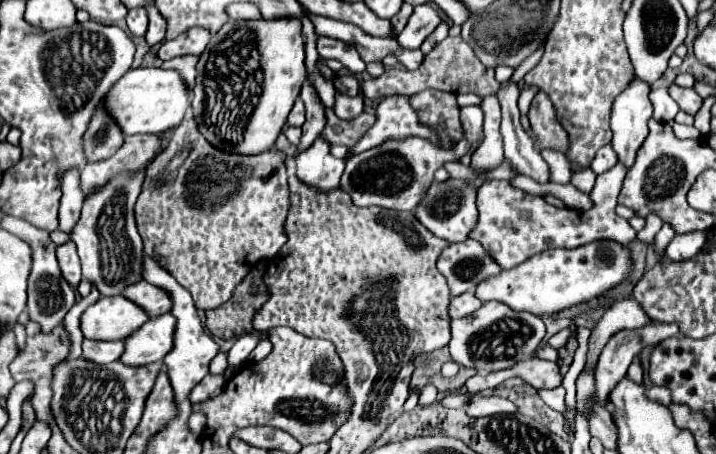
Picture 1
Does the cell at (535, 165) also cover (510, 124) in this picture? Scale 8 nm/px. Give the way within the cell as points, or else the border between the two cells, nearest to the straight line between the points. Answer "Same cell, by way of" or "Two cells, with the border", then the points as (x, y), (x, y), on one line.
Same cell, by way of (536, 166), (532, 172), (517, 157)

